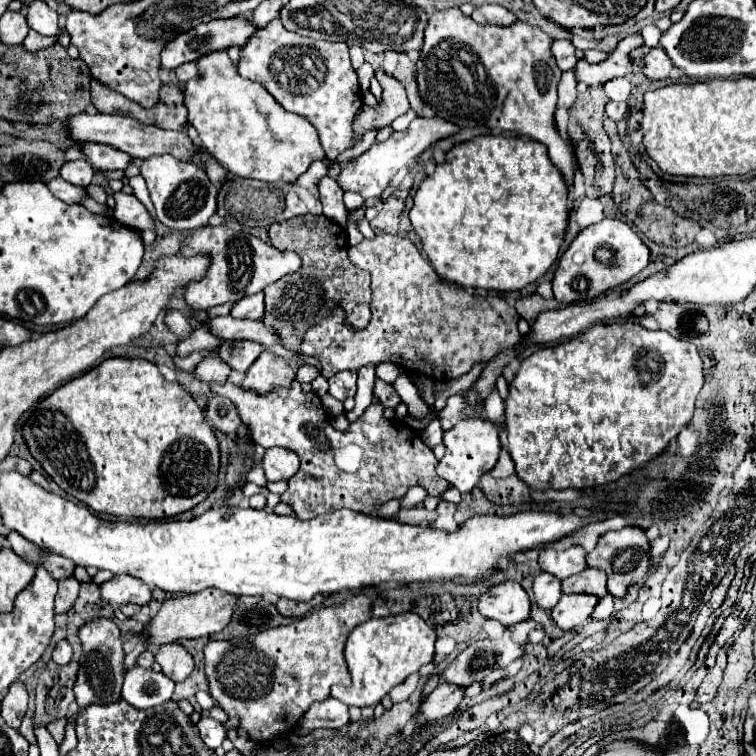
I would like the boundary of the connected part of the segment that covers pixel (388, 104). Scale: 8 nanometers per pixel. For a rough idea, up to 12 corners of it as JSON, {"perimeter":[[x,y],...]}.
{"perimeter":[[376,69],[382,103],[362,107],[354,133],[386,127],[410,105],[404,85]]}

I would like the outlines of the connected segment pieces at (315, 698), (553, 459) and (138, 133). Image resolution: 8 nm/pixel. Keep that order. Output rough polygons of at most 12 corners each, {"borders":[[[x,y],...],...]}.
{"borders":[[[360,593],[204,647],[212,699],[266,747],[336,683]],[[636,321],[522,359],[508,451],[536,491],[662,453],[704,385]],[[124,115],[66,119],[76,143],[112,145],[134,159],[170,153],[190,161],[188,133]]]}

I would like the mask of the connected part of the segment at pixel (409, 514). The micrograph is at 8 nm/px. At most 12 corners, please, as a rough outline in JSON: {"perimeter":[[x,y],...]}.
{"perimeter":[[424,507],[400,511],[398,521],[434,525],[436,511]]}

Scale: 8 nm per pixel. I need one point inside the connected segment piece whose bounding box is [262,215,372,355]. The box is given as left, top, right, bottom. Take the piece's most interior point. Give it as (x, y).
(326, 281)

